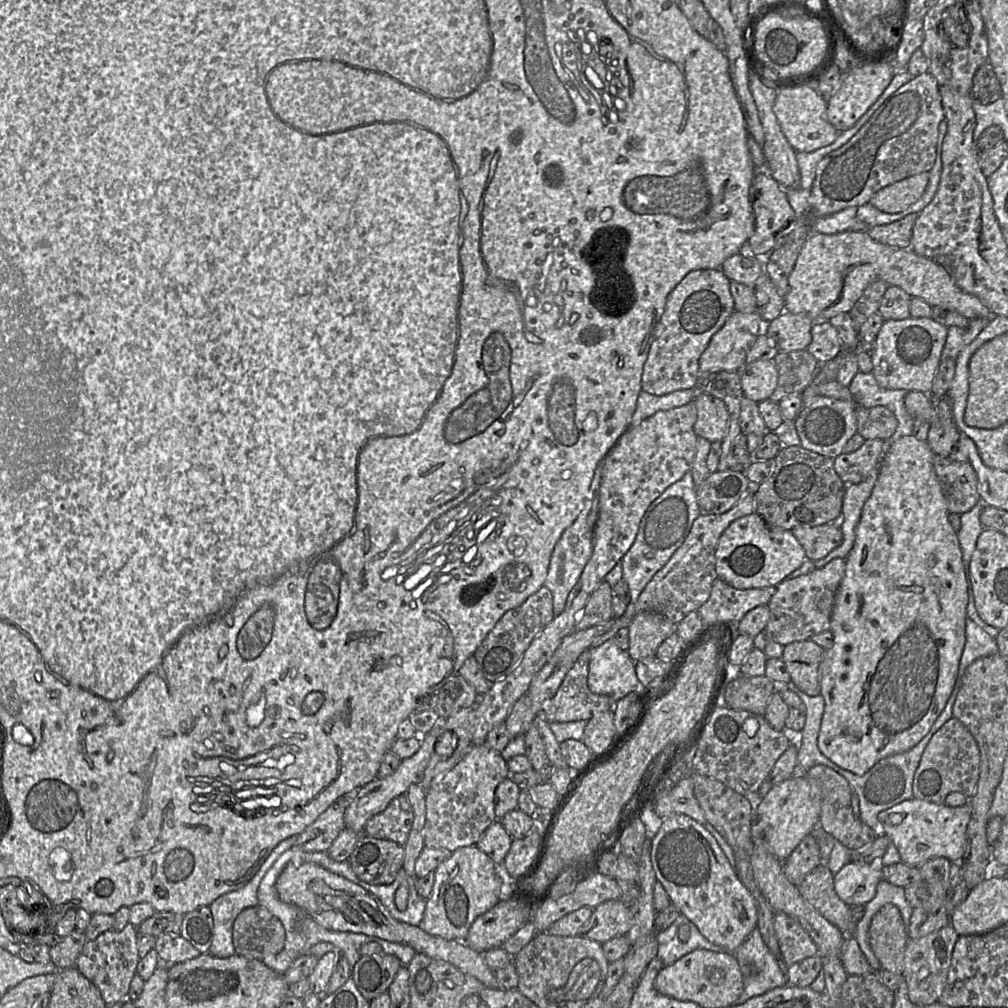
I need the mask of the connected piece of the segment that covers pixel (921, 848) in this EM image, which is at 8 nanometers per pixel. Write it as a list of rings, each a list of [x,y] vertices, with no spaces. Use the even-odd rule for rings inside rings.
[[[911,798],[878,814],[878,818],[882,822],[888,816],[893,817],[893,820],[891,825],[885,827],[883,834],[890,839],[891,845],[898,850],[902,863],[912,867],[920,867],[926,861],[934,857],[944,857],[951,862],[959,862],[965,856],[968,849],[967,825],[971,817],[971,808],[968,801],[962,806],[951,807],[945,804],[937,804]]]

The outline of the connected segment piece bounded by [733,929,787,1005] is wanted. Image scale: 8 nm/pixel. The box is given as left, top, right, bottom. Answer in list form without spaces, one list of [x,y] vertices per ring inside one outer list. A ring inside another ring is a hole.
[[[757,929],[737,948],[734,955],[739,964],[752,965],[753,975],[743,976],[743,991],[733,1005],[787,984],[785,967],[770,953]]]

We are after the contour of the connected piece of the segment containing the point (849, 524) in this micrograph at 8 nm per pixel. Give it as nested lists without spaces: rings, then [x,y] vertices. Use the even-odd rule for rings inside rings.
[[[875,469],[863,482],[846,486],[842,513],[838,518],[838,526],[843,534],[842,543],[824,558],[814,561],[816,568],[824,567],[832,559],[845,559],[847,557],[854,544],[855,529],[859,522],[862,508],[872,493],[877,477],[878,469]]]

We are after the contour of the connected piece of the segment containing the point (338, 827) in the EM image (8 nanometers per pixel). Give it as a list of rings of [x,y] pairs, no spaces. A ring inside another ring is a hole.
[[[334,804],[326,809],[298,837],[297,846],[308,852],[327,852],[345,828],[345,807]]]

